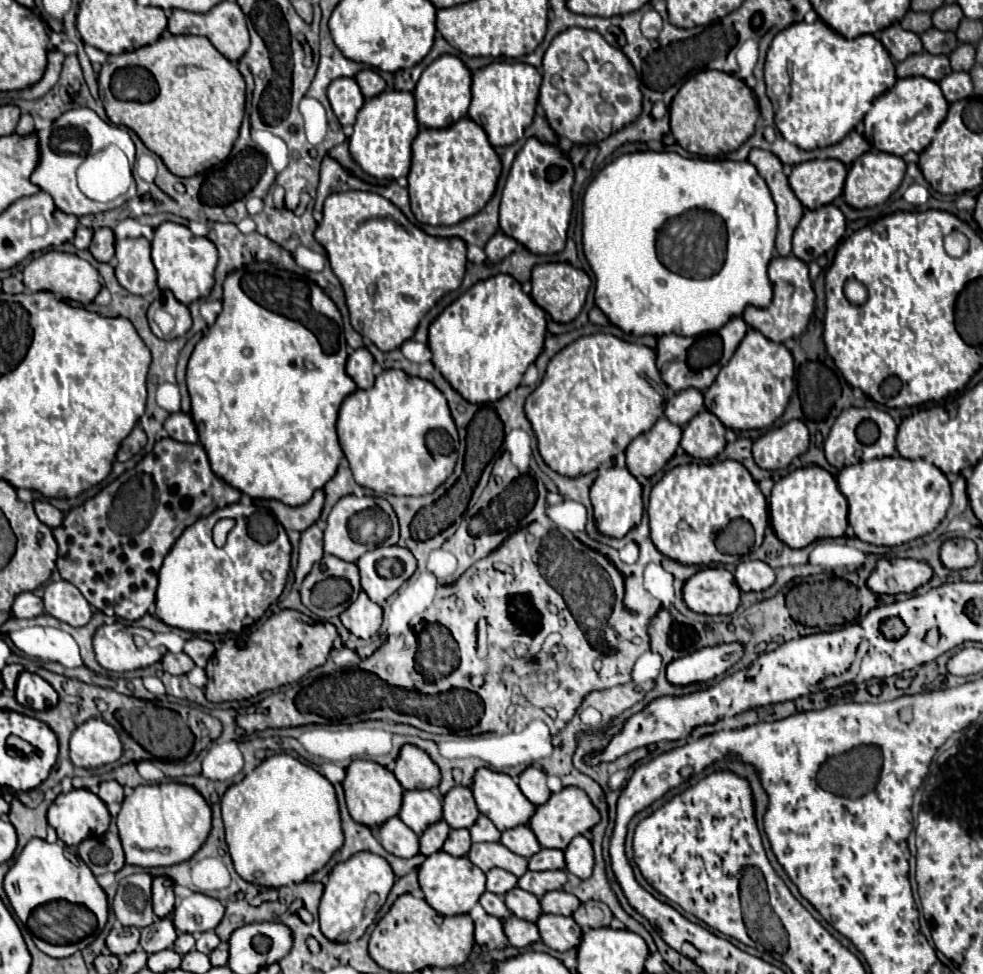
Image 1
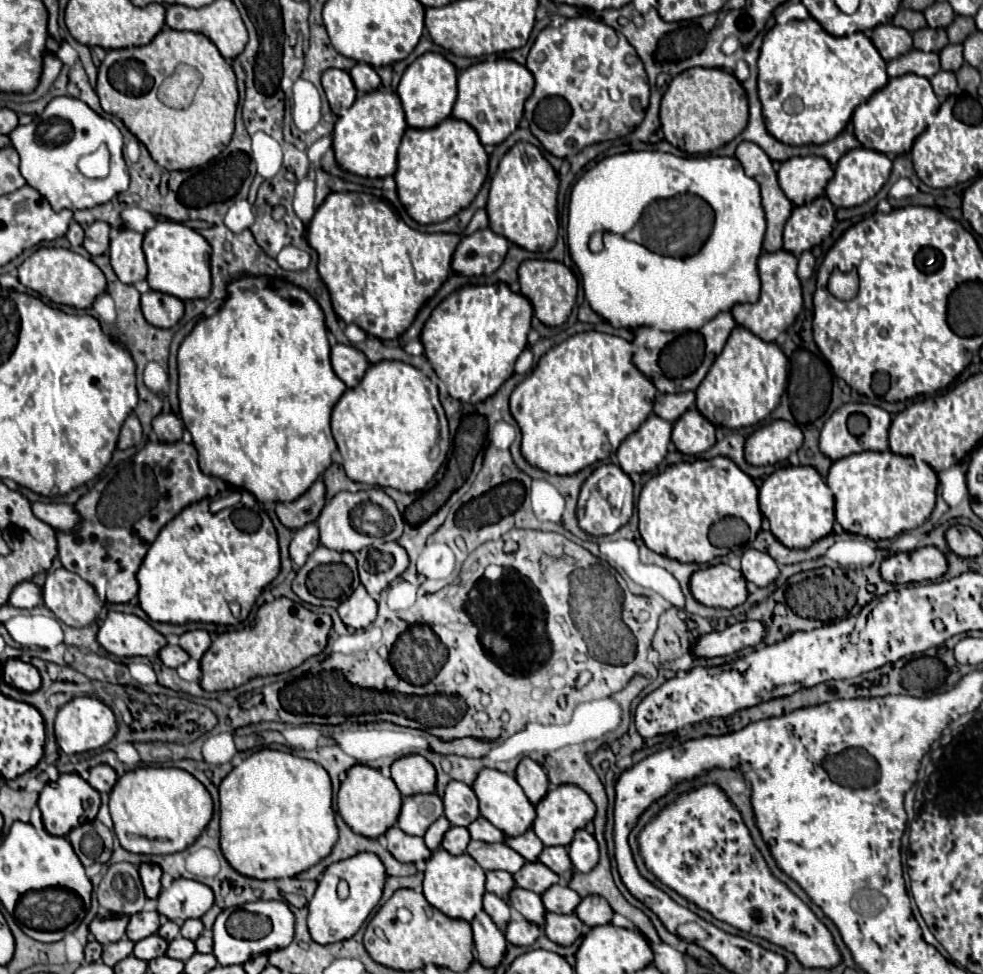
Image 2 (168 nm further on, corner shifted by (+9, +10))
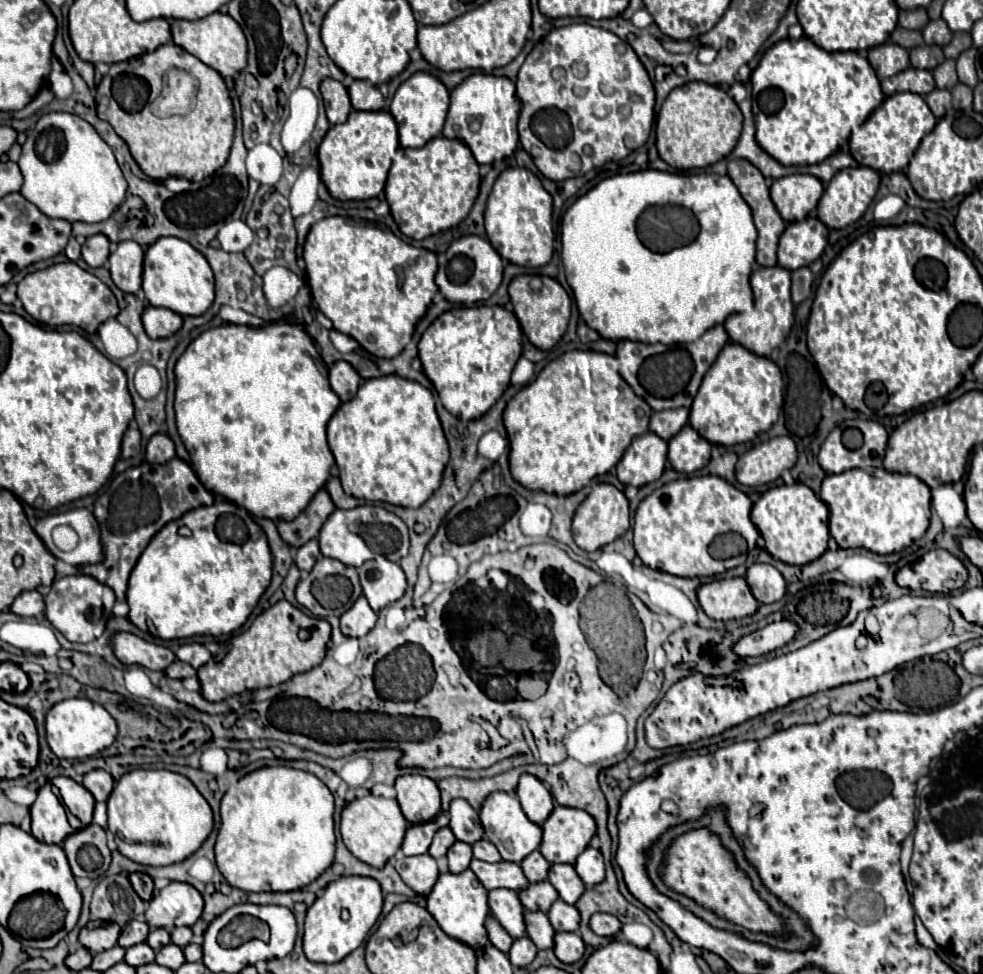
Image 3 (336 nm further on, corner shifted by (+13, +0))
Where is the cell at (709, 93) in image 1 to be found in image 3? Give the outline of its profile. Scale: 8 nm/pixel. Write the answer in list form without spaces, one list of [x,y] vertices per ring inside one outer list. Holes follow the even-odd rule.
[[[687,82],[671,90],[657,116],[657,150],[675,170],[707,168],[731,154],[741,136],[743,116],[733,98],[705,82]]]

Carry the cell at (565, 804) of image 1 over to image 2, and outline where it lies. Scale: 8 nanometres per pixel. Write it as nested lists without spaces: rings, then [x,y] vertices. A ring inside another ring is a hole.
[[[561,784],[549,790],[547,796],[535,806],[535,810],[537,816],[533,820],[533,832],[539,836],[539,840],[545,846],[559,846],[559,844],[567,846],[573,838],[573,832],[577,828],[583,828],[595,816],[595,804],[589,798],[589,794],[583,792],[579,786],[569,786],[569,784]]]

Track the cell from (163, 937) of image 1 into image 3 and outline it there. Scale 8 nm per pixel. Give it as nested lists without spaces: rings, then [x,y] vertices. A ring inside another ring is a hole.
[[[131,920],[131,922],[121,930],[119,946],[129,948],[129,946],[133,946],[133,944],[141,944],[141,942],[147,940],[147,934],[149,934],[149,926],[147,926],[147,922]]]

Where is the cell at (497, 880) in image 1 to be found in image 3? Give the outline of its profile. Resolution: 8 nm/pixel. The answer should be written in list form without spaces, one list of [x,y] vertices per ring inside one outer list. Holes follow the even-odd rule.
[[[505,888],[491,890],[489,892],[489,908],[491,914],[499,920],[499,924],[509,932],[513,938],[527,936],[525,920],[523,920],[523,904],[519,902],[519,896],[515,892],[509,892]]]

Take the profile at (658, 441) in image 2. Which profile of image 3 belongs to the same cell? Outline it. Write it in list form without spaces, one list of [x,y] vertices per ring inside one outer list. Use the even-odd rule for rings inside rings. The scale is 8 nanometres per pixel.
[[[647,432],[637,436],[617,464],[617,478],[621,484],[645,486],[661,478],[667,460],[667,442],[657,434]]]

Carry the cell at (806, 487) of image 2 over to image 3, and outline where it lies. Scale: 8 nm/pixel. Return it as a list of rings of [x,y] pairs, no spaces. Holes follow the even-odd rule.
[[[805,484],[767,490],[753,506],[751,520],[765,540],[765,550],[785,564],[809,564],[827,550],[829,508]]]

